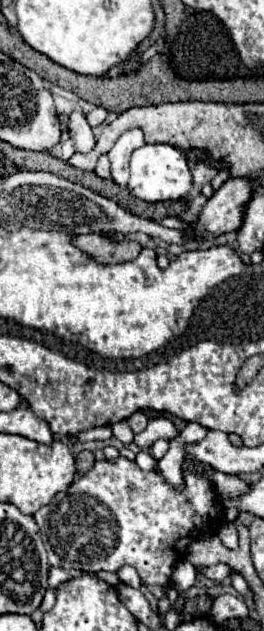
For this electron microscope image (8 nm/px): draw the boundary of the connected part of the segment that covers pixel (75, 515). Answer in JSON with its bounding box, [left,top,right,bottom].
[34,458,222,586]

